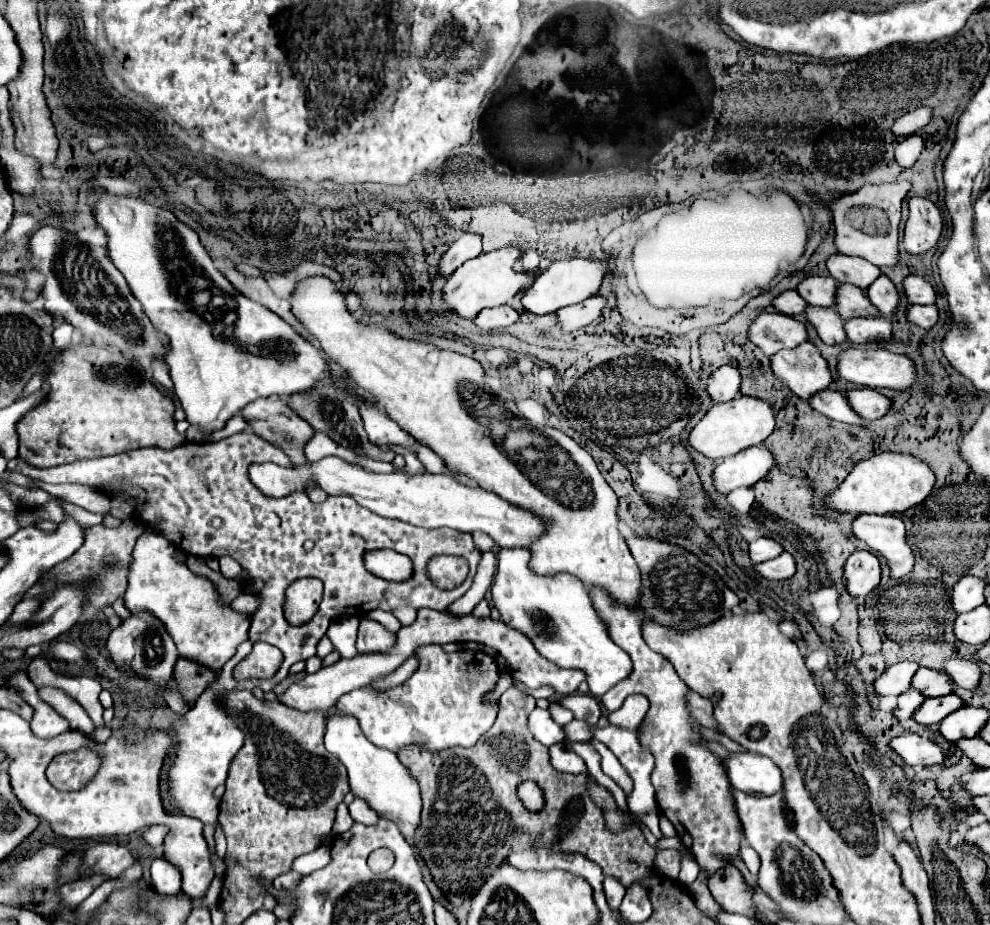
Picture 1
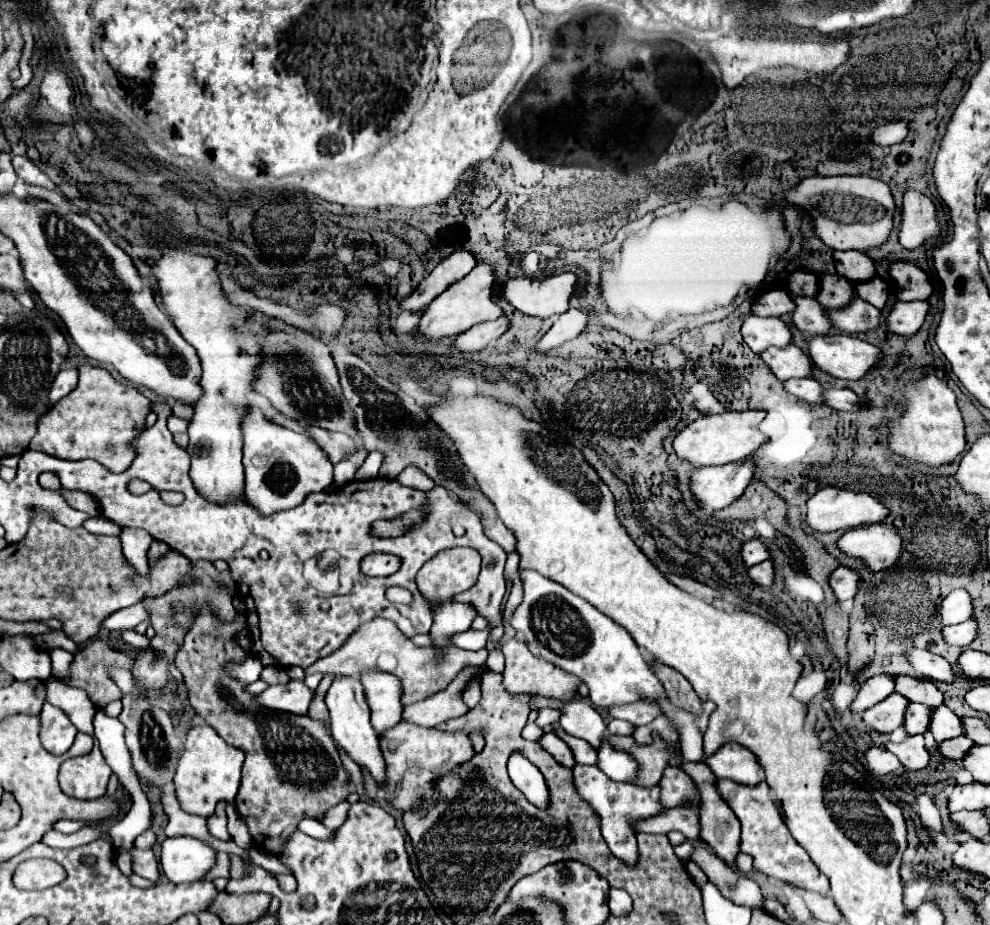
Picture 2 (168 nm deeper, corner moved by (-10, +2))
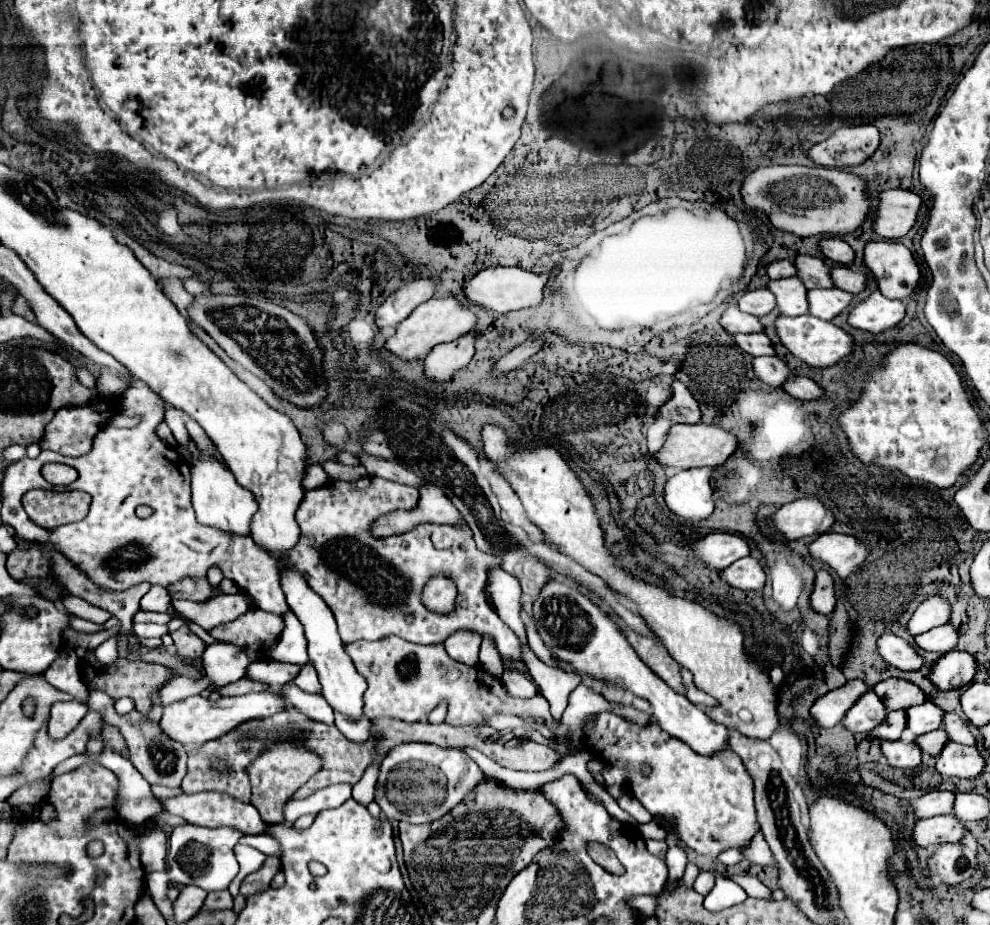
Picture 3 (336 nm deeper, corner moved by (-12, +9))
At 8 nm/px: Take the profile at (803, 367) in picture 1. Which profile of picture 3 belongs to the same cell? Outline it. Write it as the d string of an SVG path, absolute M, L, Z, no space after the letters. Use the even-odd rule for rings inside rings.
M737 333L735 335L735 341L737 345L747 351L749 355L753 357L759 357L759 355L771 355L771 357L777 357L777 351L771 343L771 339L765 335L765 333L749 333L749 335L743 335L743 333Z

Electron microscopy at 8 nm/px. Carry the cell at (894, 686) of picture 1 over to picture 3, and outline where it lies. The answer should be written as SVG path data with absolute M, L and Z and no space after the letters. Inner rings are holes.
M863 679L847 681L843 687L821 695L811 707L811 717L815 719L817 727L833 727L841 723L843 715L851 709L851 705L855 705L855 699L859 699L859 695L865 695L871 689L873 687Z

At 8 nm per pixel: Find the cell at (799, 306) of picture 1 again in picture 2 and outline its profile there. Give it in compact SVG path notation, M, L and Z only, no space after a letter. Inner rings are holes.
M771 288L761 292L755 302L751 304L751 314L755 316L785 316L793 312L793 300L791 294L783 288Z

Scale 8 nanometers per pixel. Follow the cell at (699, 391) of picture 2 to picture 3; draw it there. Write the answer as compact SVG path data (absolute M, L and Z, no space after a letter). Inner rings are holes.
M673 381L671 385L673 397L661 407L661 417L671 417L675 423L699 423L701 421L701 407L693 393L681 383Z

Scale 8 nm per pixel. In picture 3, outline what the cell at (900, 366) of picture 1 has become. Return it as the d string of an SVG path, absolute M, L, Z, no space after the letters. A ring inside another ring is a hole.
M799 315L799 317L777 317L775 321L777 333L781 343L801 361L805 361L811 367L833 367L845 357L849 357L855 349L855 339L841 327L833 325L831 321L817 319L813 315Z

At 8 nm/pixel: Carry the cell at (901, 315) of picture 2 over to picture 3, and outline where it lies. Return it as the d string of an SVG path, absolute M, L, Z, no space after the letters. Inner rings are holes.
M875 291L869 299L857 303L853 307L847 323L853 329L881 333L881 331L891 329L897 323L901 323L905 317L905 311L907 311L905 301L897 301L897 299L891 301L885 295L881 295L879 291Z

